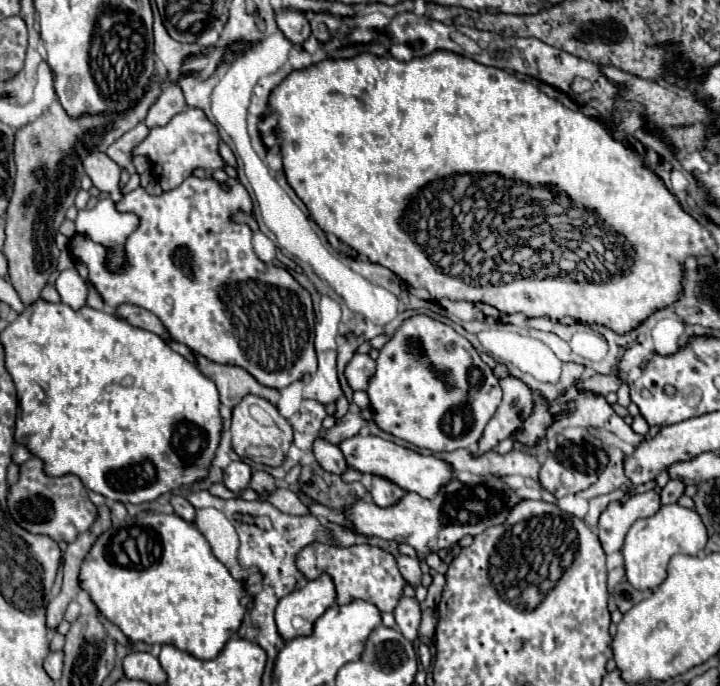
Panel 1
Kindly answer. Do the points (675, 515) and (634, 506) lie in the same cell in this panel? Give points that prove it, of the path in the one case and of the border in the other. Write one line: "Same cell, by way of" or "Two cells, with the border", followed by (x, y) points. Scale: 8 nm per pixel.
Two cells, with the border (621, 550), (626, 534), (634, 525), (634, 522), (653, 516), (663, 505)

